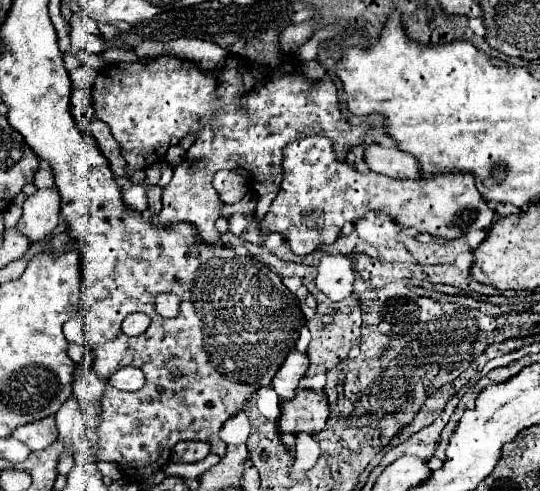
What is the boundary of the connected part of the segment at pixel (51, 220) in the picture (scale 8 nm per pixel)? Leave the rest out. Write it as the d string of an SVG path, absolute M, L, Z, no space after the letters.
M55 188L37 190L23 202L23 216L17 230L31 238L31 242L45 238L59 224L59 206L61 198Z

